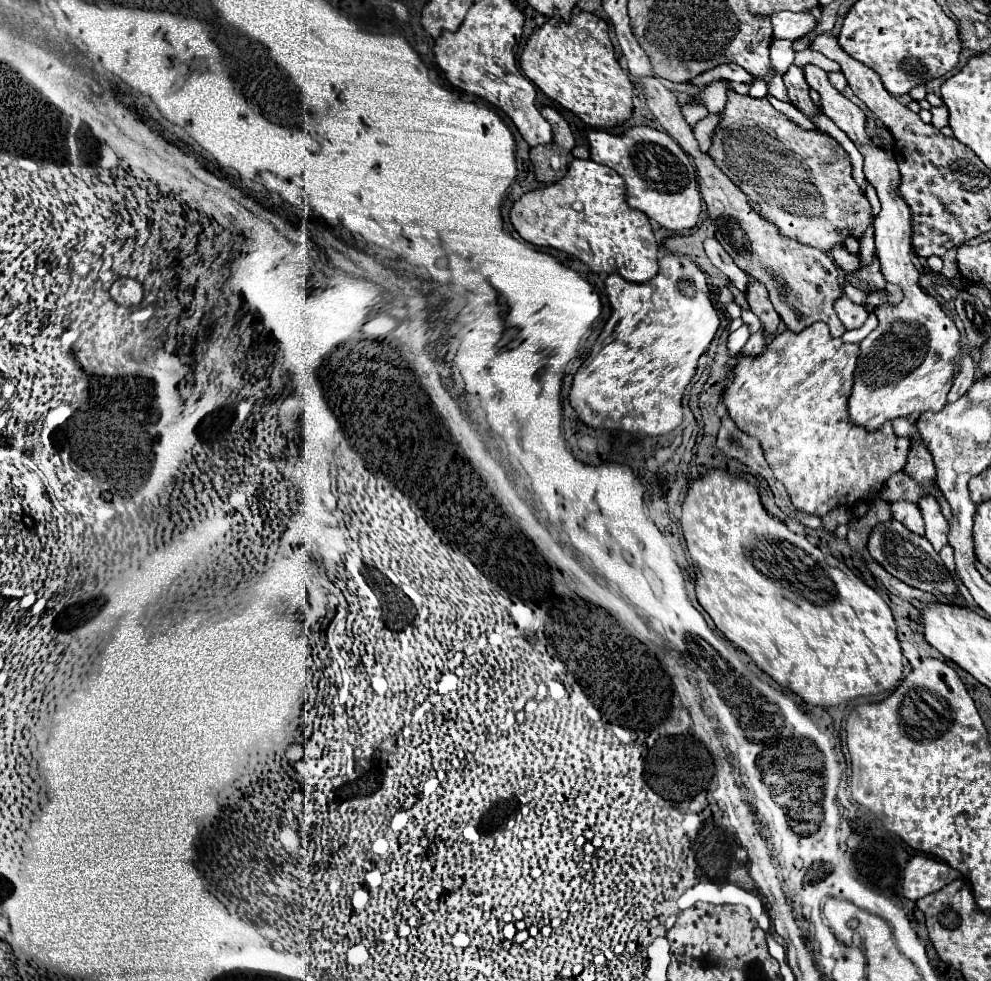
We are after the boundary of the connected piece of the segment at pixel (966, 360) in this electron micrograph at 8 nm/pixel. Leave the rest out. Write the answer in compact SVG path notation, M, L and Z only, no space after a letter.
M966 354L966 356L962 356L962 370L960 370L952 390L948 392L948 402L956 402L960 396L964 396L970 390L972 382L974 382L974 360L970 354Z

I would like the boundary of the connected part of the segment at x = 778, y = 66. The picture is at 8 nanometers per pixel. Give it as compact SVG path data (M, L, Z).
M774 40L770 46L770 58L772 58L772 66L774 70L778 70L778 74L784 74L792 64L794 64L794 48L792 48L792 40Z

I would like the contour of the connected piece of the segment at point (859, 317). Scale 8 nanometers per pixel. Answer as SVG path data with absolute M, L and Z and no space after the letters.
M840 296L838 304L834 304L834 306L836 306L838 318L840 318L842 324L846 326L846 330L860 328L860 326L866 322L866 318L868 318L868 312L866 312L862 306L858 306L858 304L854 304L852 300L848 300L846 296Z

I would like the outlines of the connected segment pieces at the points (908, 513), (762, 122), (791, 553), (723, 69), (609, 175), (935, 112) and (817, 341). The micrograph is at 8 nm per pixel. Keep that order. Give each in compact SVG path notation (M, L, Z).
M894 502L892 504L892 516L894 516L894 520L902 522L910 532L920 534L920 536L924 534L924 520L922 520L922 514L920 514L916 504Z
M728 92L722 122L708 152L716 166L760 206L762 218L774 222L782 236L830 252L850 232L856 238L874 222L866 196L852 178L844 148L820 130L800 130L764 100Z
M710 470L708 474L700 476L694 480L694 484L688 488L688 494L682 502L682 516L680 516L680 526L684 532L686 548L690 554L690 560L696 570L696 598L698 604L708 612L708 616L714 620L716 628L740 650L744 650L760 670L764 670L772 680L778 684L790 688L794 694L798 694L806 704L810 706L838 706L846 700L858 698L858 696L868 696L868 694L880 694L884 690L892 690L900 684L902 678L902 650L900 642L896 638L896 622L892 618L892 612L888 604L870 588L866 586L856 574L852 574L842 562L838 562L834 556L824 554L818 546L812 546L804 536L798 536L786 528L784 522L772 518L762 502L758 490L748 484L742 478L730 476L724 470Z
M722 64L722 66L716 66L716 68L712 68L712 70L696 76L694 80L690 80L690 84L694 84L694 86L706 86L706 84L710 84L714 80L742 82L742 84L748 84L748 86L754 82L752 76L746 70L742 70L740 66L736 66L736 64Z
M574 160L560 182L522 194L512 206L510 222L526 242L572 254L594 272L618 272L634 284L658 274L658 244L646 214L626 204L624 180L592 160Z
M942 104L940 108L932 108L932 124L940 130L948 126L948 108Z
M824 322L802 330L802 334L790 334L790 330L784 330L768 342L760 356L738 358L732 384L724 392L724 404L734 424L748 436L760 440L768 466L776 480L784 484L796 510L824 516L838 506L854 508L868 500L872 490L882 490L886 480L892 474L902 472L906 466L910 438L896 436L892 422L886 422L884 430L870 432L852 424L848 418L848 396L852 392L858 354L858 344L844 344L842 338L832 338Z

